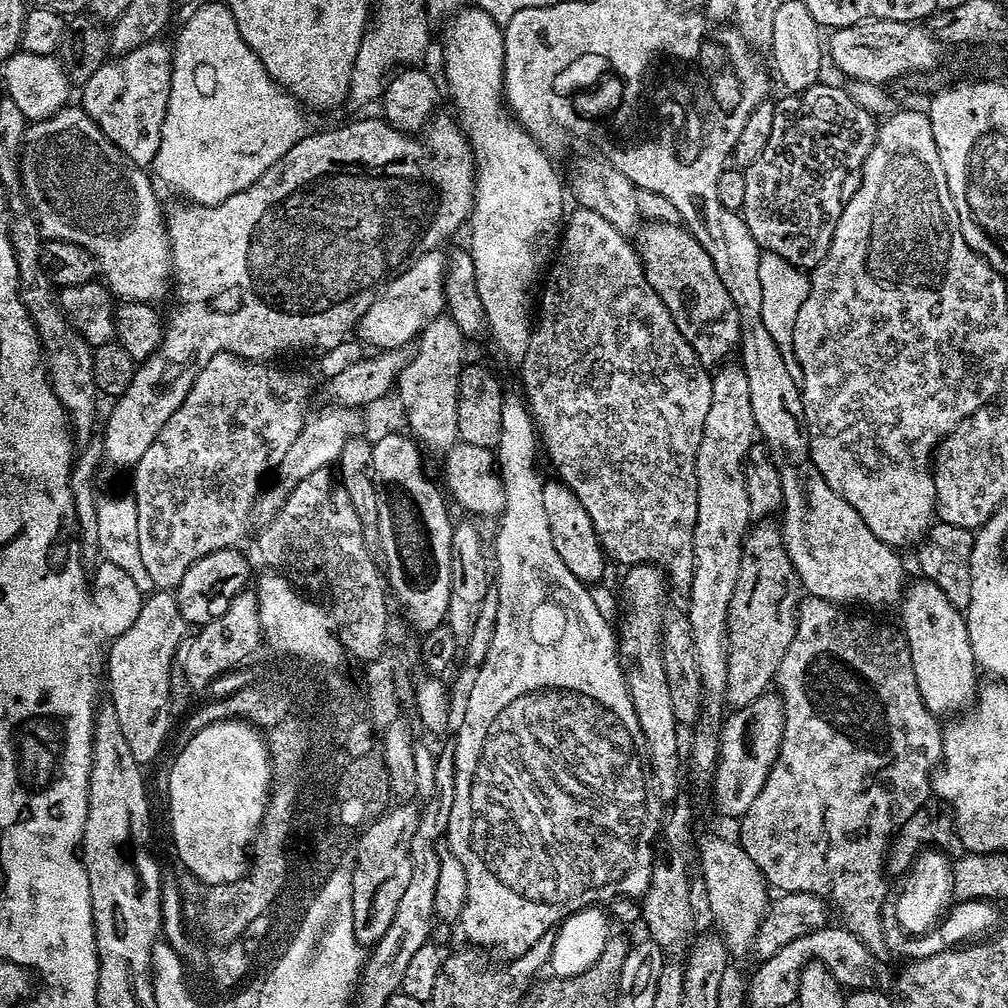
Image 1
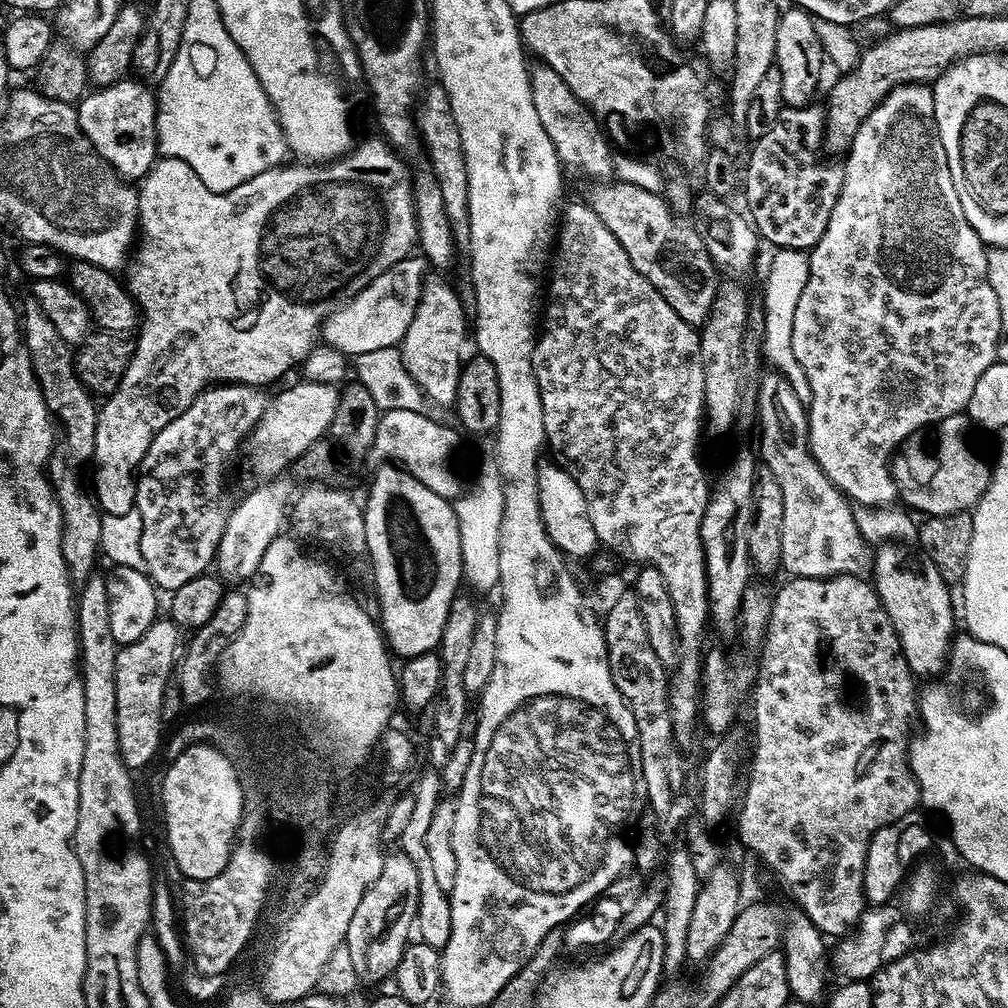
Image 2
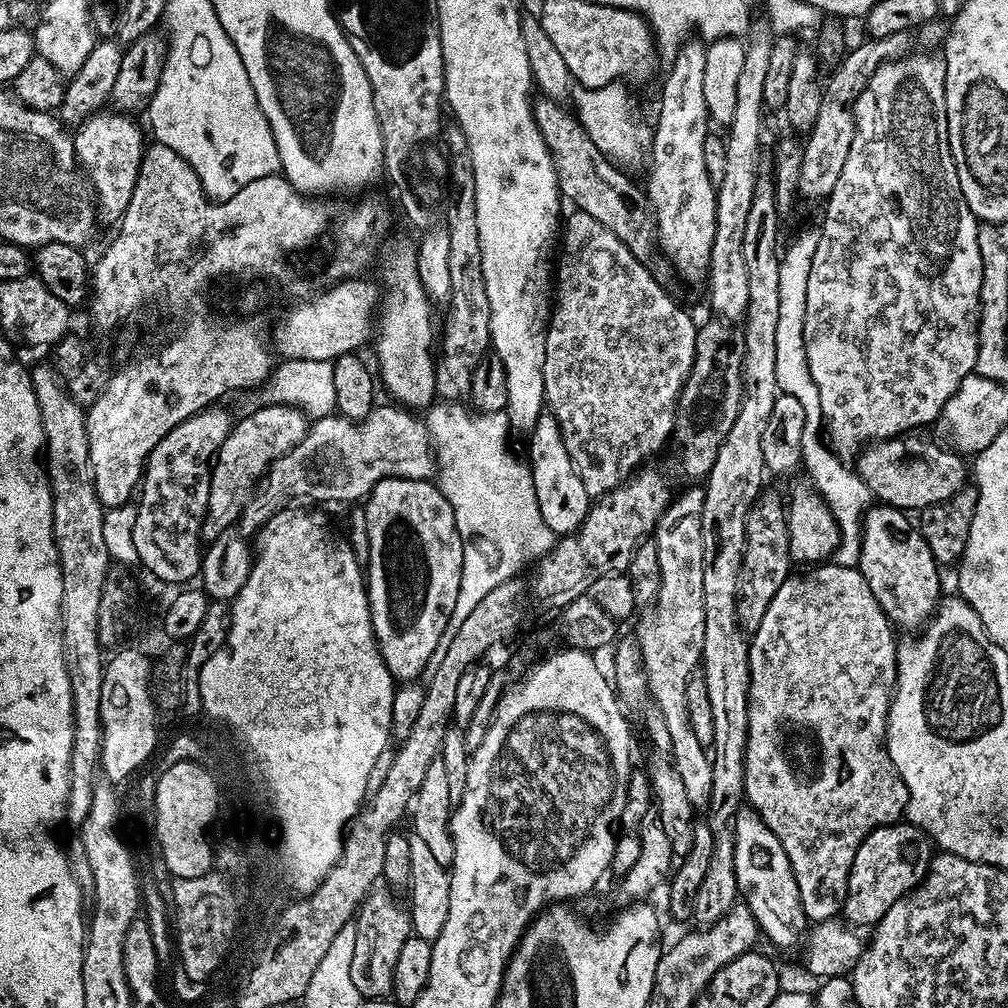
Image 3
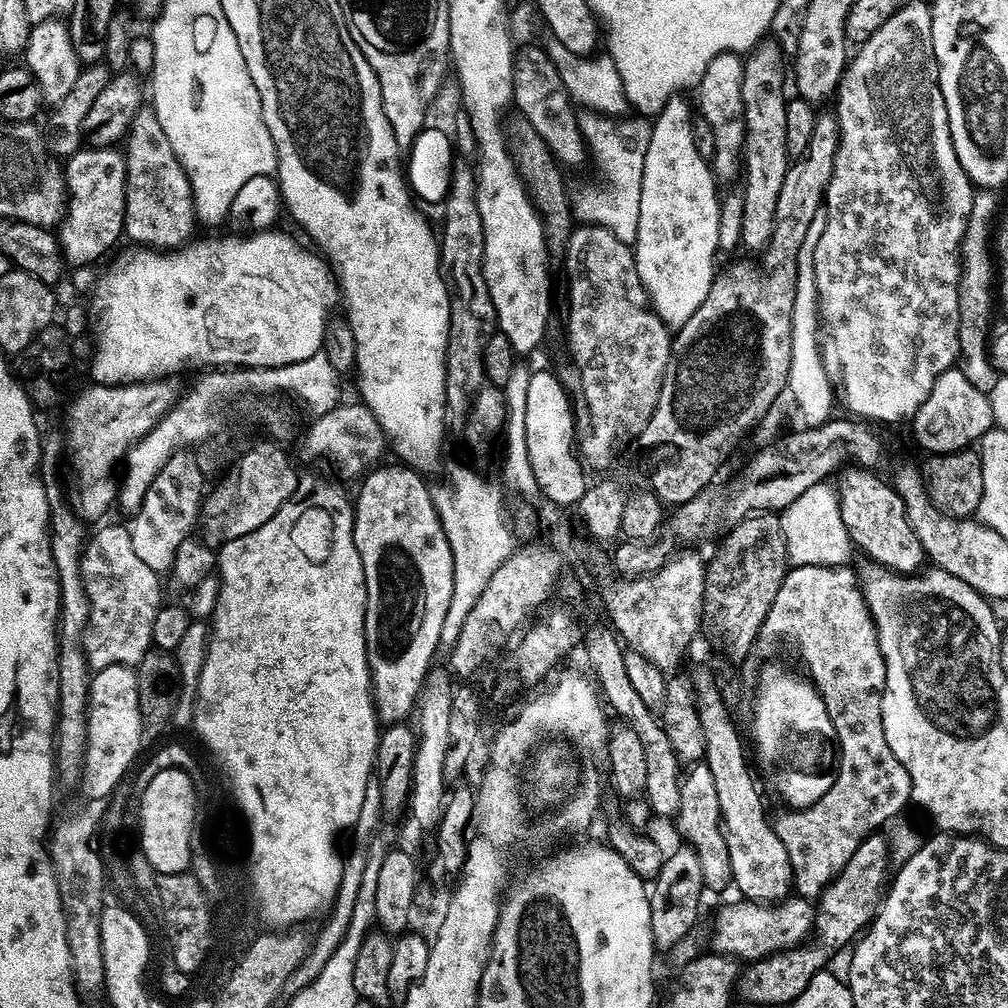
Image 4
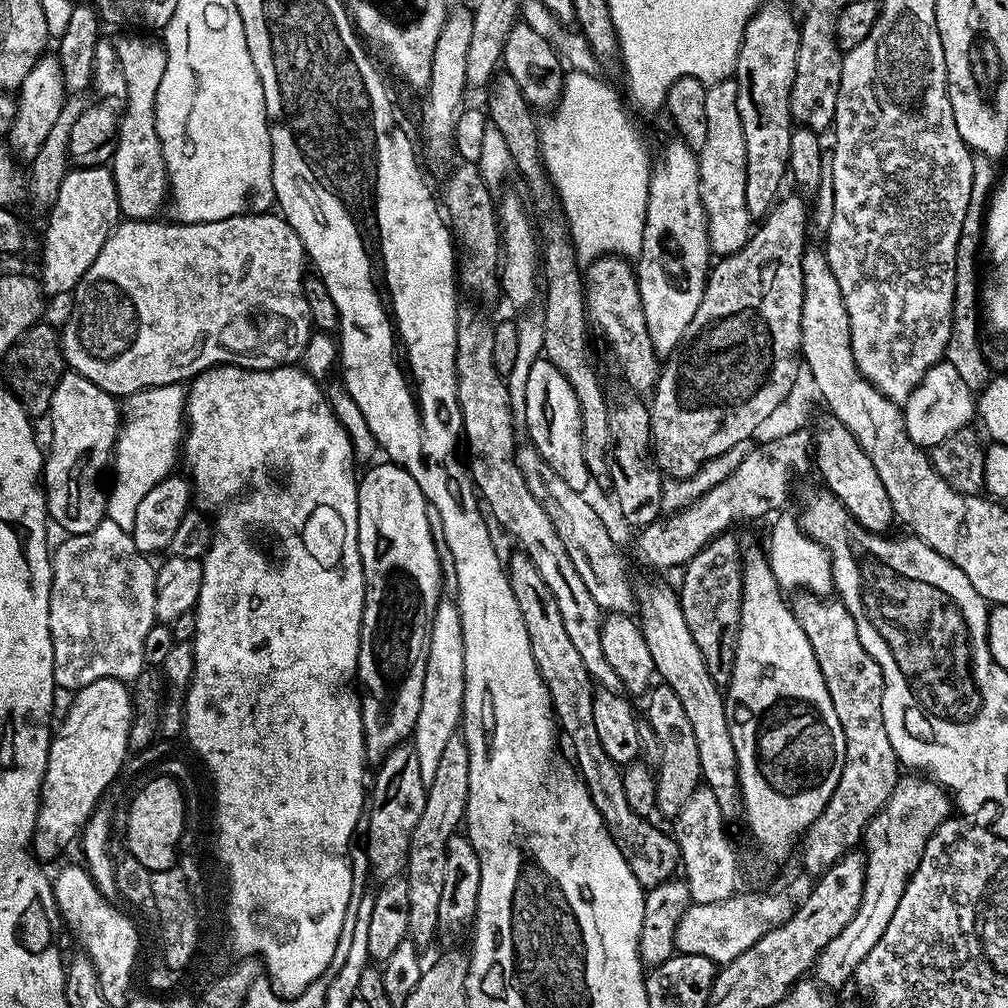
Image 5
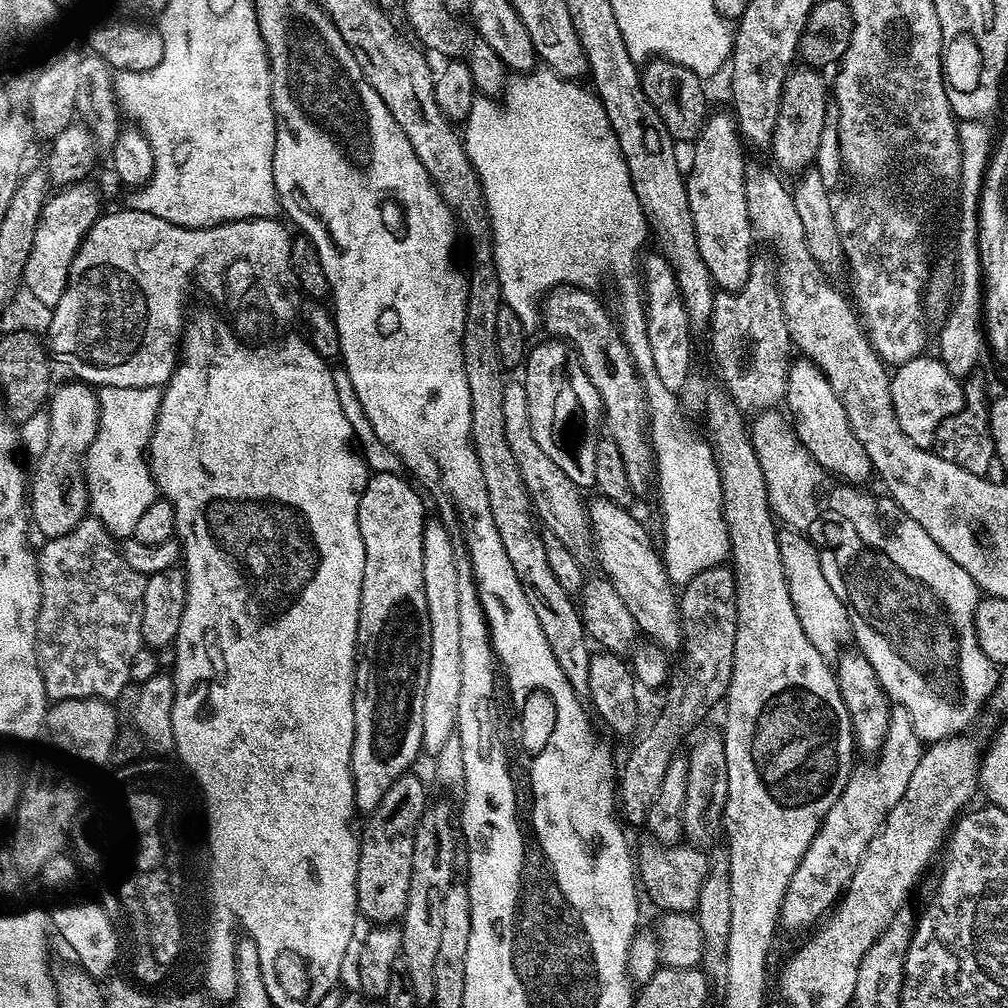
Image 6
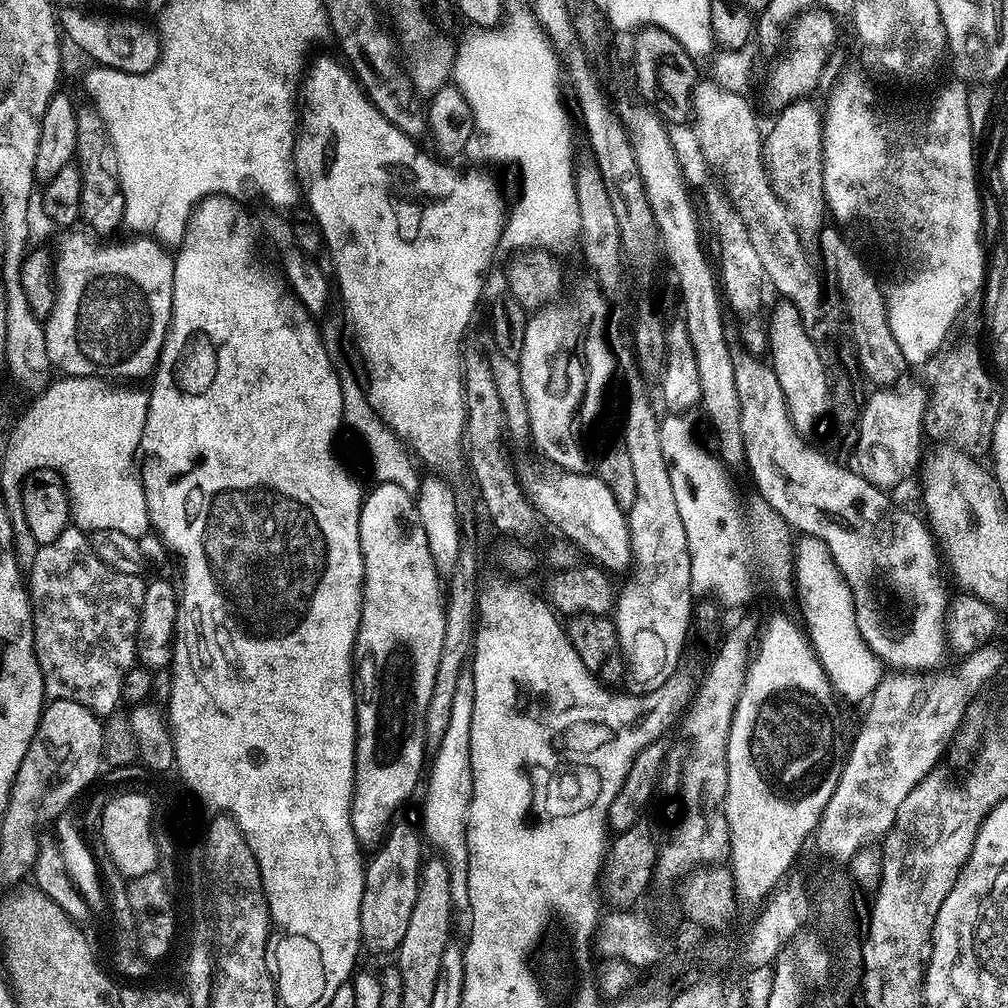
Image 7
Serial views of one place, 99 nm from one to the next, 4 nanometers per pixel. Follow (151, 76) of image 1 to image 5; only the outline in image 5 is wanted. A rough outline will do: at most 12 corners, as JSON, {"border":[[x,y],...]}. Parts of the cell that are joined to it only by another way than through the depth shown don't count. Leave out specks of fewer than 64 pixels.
{"border":[[73,167],[38,279],[75,293],[122,220],[111,167]]}

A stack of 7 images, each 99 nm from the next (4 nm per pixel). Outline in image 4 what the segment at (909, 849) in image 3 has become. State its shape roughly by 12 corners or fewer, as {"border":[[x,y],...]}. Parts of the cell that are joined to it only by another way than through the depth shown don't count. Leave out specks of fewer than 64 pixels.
{"border":[[866,837],[824,887],[814,935],[751,961],[752,1004],[791,1005],[872,923],[890,844]]}

